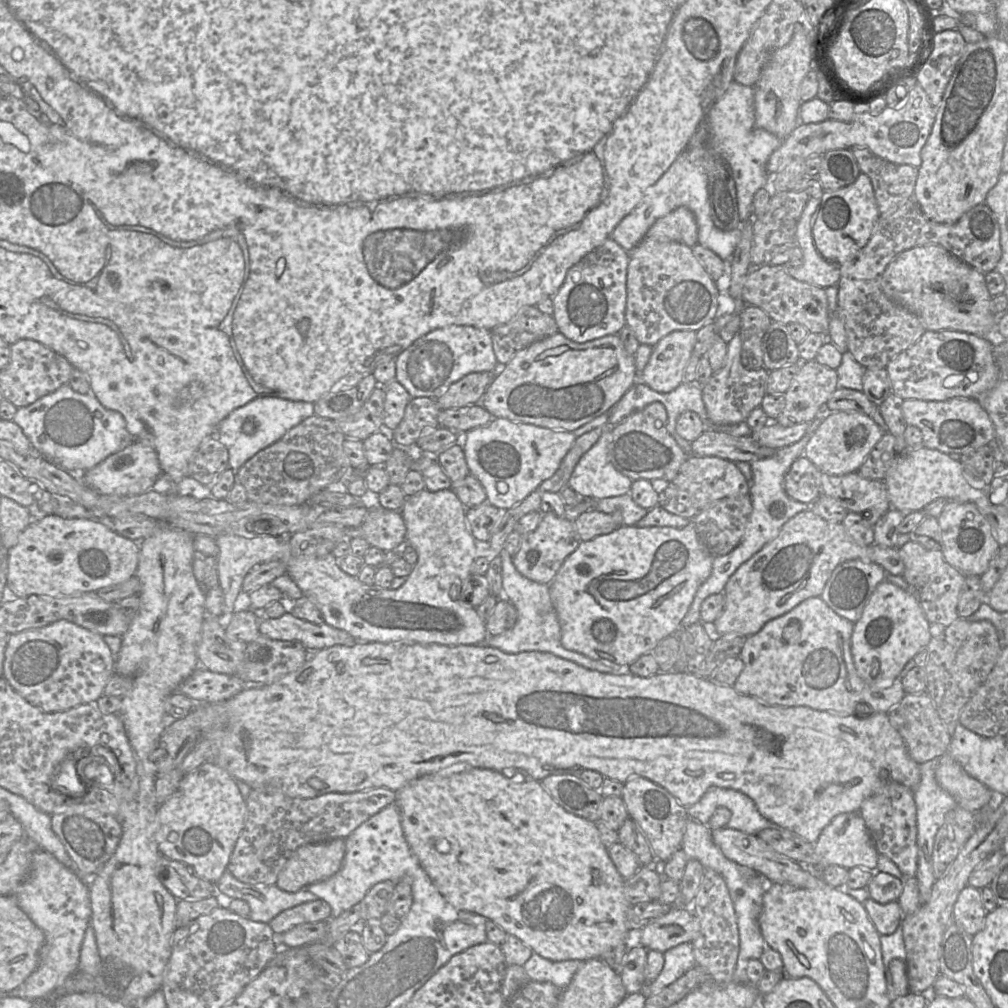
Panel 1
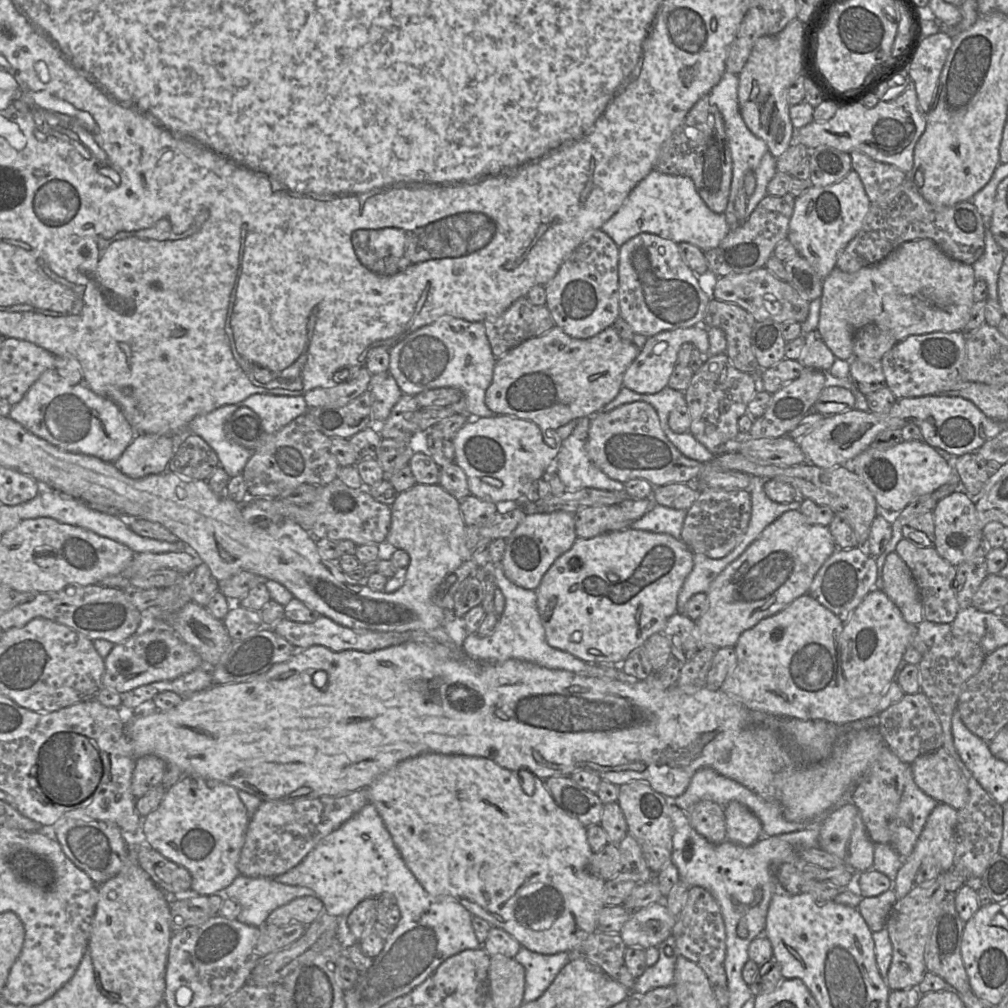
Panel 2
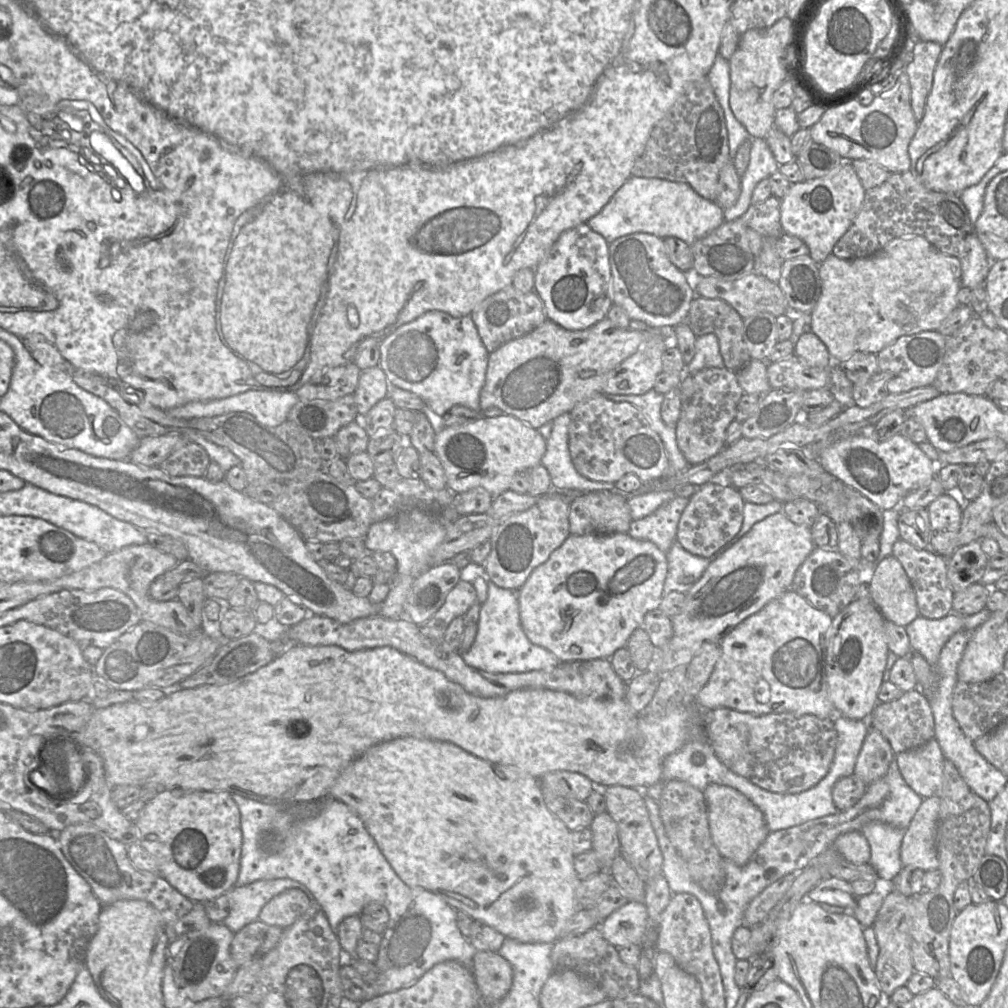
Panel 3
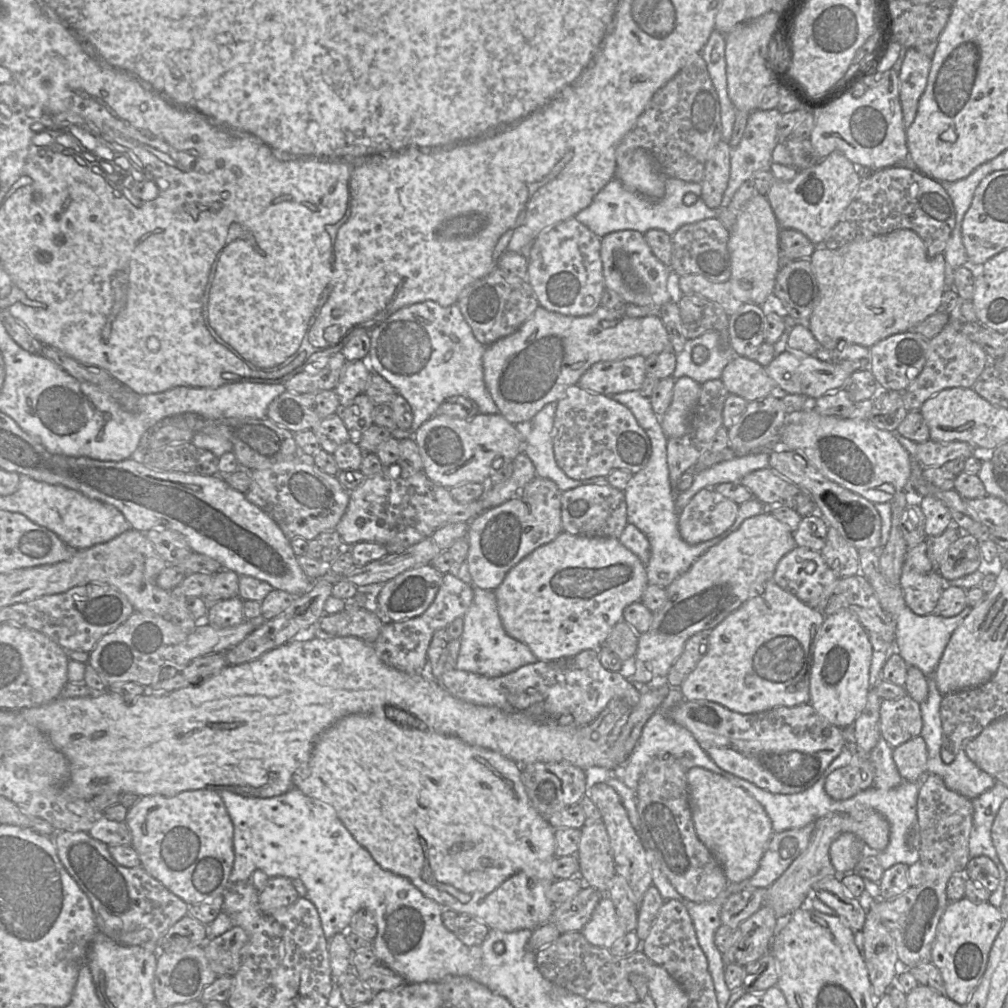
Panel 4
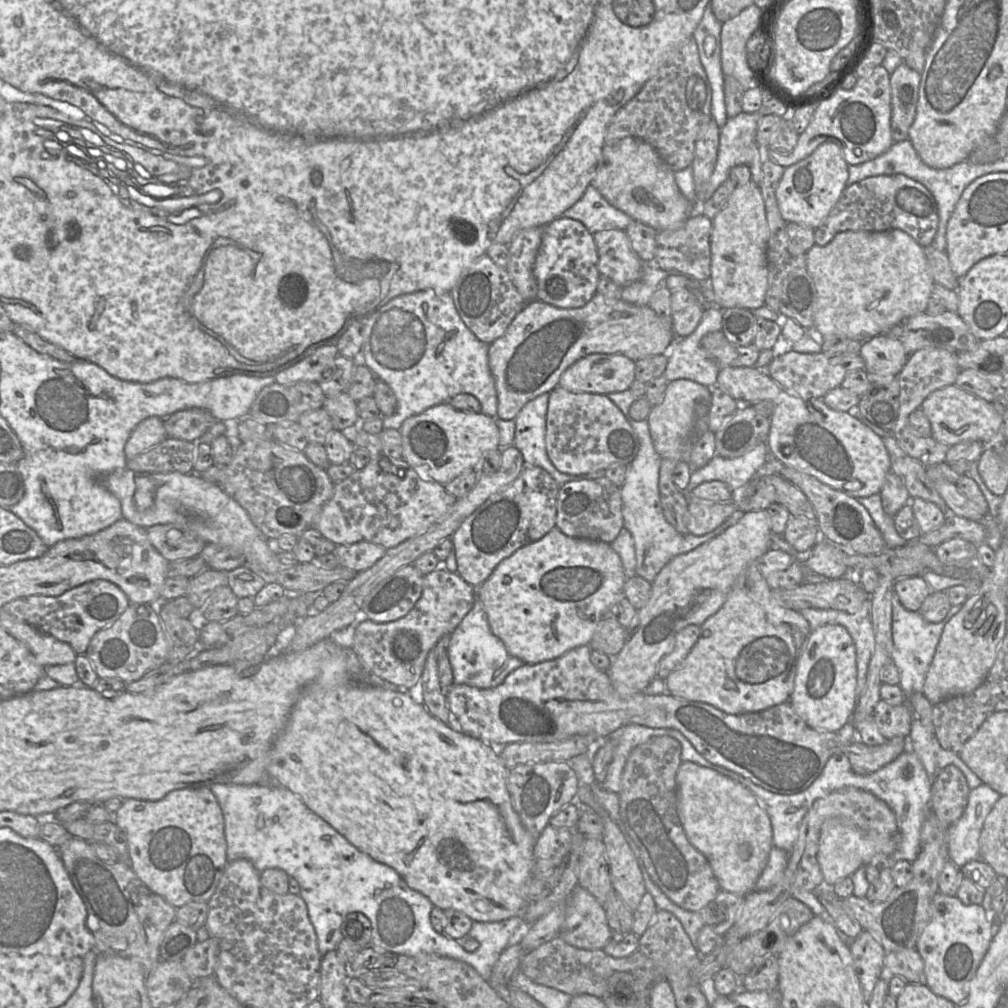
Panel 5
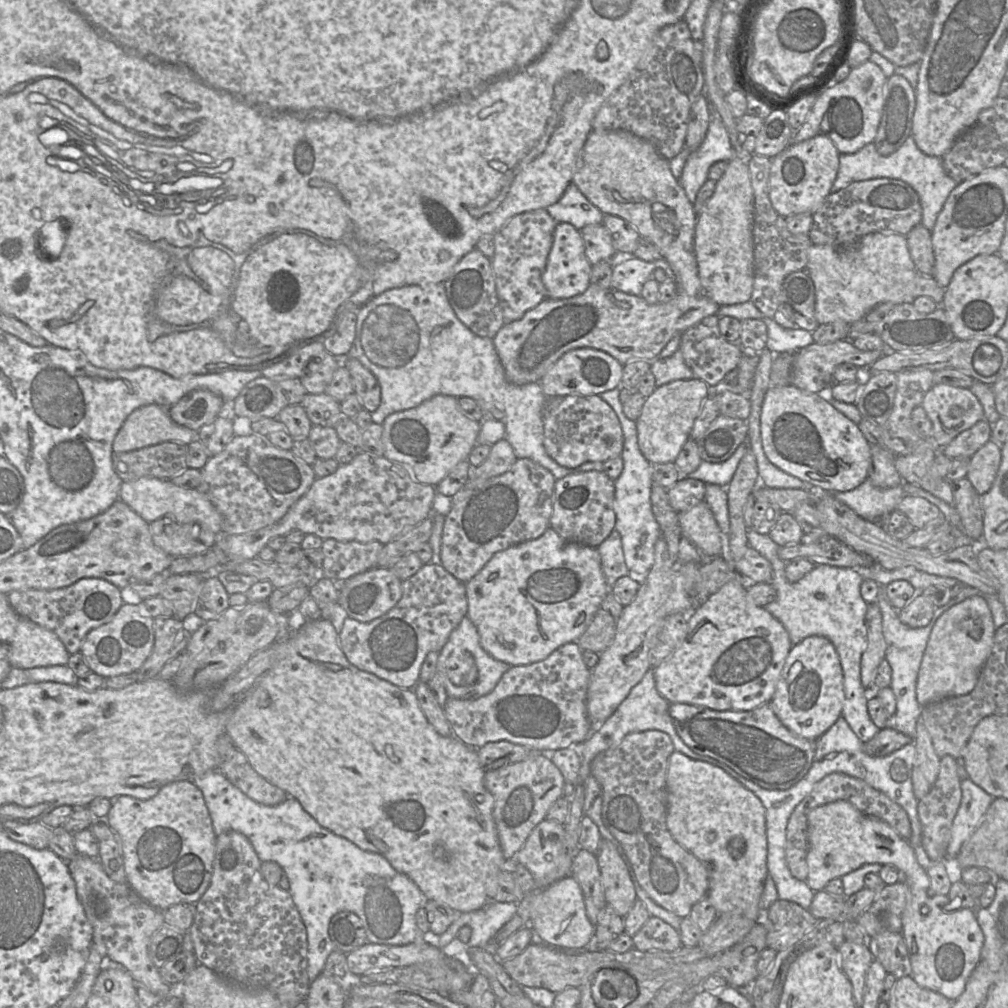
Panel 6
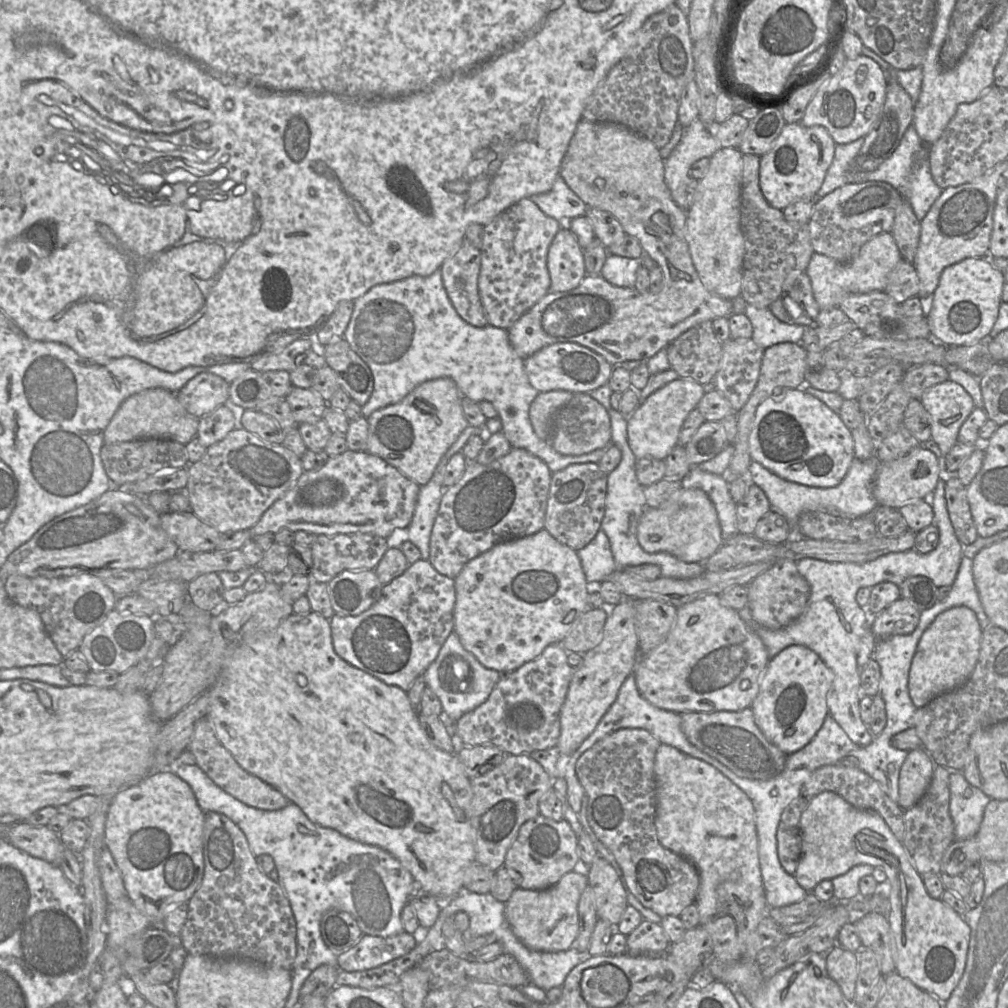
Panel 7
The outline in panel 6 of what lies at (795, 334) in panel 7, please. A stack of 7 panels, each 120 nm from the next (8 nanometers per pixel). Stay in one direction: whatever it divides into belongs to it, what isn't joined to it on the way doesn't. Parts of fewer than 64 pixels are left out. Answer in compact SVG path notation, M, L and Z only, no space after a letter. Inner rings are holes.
M773 318L762 319L767 326L768 338L766 349L774 354L795 353L814 342L812 332L804 329L787 329L781 327Z

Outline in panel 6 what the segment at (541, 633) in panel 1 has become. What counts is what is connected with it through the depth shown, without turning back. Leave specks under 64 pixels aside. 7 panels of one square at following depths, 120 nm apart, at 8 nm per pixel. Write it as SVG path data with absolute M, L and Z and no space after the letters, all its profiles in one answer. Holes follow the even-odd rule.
M465 616L439 652L436 672L441 677L448 698L471 700L489 694L510 667L484 651L476 627Z

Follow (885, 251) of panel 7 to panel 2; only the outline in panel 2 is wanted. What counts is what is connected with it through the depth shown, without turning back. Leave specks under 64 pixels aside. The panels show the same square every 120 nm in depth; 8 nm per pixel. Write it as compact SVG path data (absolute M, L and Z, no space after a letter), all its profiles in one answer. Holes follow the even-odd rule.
M930 239L902 243L882 261L854 273L846 273L837 266L823 279L817 336L834 356L849 361L853 358L855 333L869 324L887 330L899 342L911 335L932 332L963 332L974 304L973 287L976 283L972 265L955 260L944 253Z

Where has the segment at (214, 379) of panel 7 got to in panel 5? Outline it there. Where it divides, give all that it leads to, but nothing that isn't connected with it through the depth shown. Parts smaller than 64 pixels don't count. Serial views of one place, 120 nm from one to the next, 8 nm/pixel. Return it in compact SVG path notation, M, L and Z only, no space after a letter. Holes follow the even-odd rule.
M191 408L177 411L164 420L168 438L187 440L197 443L203 434L215 422L213 416L206 410Z

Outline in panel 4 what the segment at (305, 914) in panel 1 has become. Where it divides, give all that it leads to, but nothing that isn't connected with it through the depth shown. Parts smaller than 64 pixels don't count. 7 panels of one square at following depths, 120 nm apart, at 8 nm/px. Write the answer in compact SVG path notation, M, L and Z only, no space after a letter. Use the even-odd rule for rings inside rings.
M271 877L259 893L259 907L265 914L292 905L299 898L292 881L285 877Z

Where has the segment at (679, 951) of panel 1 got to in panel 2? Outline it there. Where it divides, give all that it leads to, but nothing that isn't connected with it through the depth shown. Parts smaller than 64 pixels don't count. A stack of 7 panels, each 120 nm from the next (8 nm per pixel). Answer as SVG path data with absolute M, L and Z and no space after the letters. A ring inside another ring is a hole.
M672 936L667 938L665 951L659 949L659 959L645 969L643 974L636 979L633 991L645 994L650 990L671 986L674 978L676 958L681 955L676 948Z

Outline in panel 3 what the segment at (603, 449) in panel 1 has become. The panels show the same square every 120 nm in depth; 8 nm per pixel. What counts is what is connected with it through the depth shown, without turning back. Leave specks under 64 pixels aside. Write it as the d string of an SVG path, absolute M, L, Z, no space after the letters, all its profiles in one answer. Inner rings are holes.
M564 413L552 421L551 435L541 460L551 479L552 489L560 492L594 492L614 490L609 482L596 482L581 476L575 469L569 451L569 426L571 418Z

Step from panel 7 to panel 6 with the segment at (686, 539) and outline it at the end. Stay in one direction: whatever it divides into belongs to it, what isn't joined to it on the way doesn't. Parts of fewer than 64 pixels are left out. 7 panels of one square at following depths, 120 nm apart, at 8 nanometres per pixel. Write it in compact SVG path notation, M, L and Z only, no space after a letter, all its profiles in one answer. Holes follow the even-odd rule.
M705 501L679 512L682 536L690 540L704 558L721 556L731 564L729 540L720 531L715 517Z

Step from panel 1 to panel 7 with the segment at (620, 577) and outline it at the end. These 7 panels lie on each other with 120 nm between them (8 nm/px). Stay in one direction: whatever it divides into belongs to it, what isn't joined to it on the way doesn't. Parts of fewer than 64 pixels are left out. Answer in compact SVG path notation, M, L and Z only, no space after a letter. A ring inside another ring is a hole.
M544 528L530 536L512 539L497 543L488 551L478 555L465 564L460 573L454 579L455 584L455 606L453 611L454 632L465 650L474 655L474 657L486 668L493 669L501 674L512 672L525 663L537 658L543 650L552 644L559 644L568 632L576 625L581 616L589 608L588 582L584 575L580 559L577 552L570 547L557 541Z

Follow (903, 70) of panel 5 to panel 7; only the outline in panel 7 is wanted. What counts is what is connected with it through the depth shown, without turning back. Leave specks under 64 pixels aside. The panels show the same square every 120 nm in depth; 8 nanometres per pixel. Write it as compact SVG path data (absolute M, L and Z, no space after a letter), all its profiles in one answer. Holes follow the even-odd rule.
M897 81L887 84L882 109L869 133L864 137L863 145L851 163L851 170L855 172L874 171L887 160L899 146L906 130L912 125L913 109L914 104L910 96Z

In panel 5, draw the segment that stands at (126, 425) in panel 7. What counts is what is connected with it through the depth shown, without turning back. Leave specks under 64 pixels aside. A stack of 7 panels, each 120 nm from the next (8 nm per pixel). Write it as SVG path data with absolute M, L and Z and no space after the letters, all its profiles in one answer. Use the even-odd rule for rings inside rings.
M151 416L142 420L131 432L124 448L127 460L149 450L168 438L164 420Z

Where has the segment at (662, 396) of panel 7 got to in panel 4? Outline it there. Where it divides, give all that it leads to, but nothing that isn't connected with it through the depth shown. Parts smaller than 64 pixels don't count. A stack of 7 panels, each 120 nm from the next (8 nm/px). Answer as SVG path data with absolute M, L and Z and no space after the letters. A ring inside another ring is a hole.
M689 377L675 380L673 398L660 424L667 439L679 438L689 429L691 417L698 404L700 385Z

